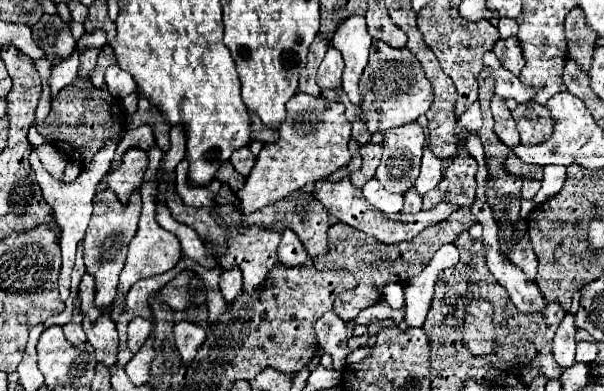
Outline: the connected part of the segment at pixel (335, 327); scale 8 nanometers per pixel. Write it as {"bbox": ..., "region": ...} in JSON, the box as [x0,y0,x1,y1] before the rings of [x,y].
{"bbox":[315,310,351,370],"region":[[[331,310],[331,312],[325,312],[315,322],[315,332],[317,332],[319,344],[321,344],[321,352],[325,352],[333,358],[335,370],[343,370],[345,358],[351,352],[347,346],[345,322]]]}

